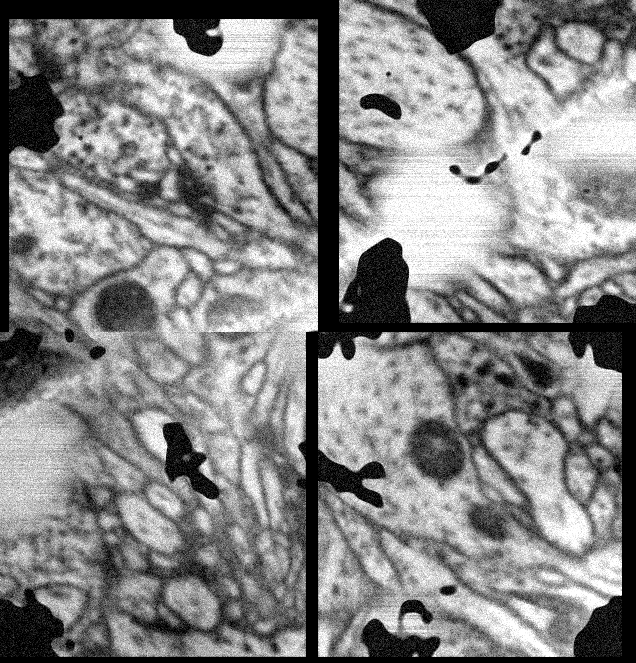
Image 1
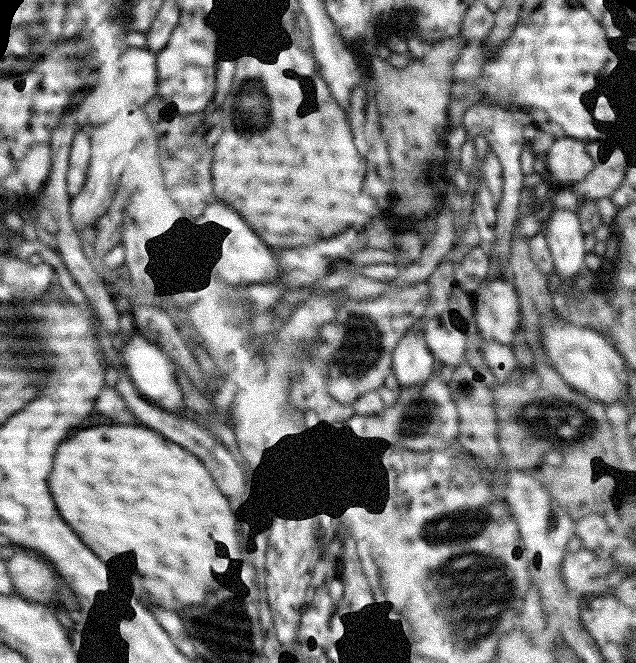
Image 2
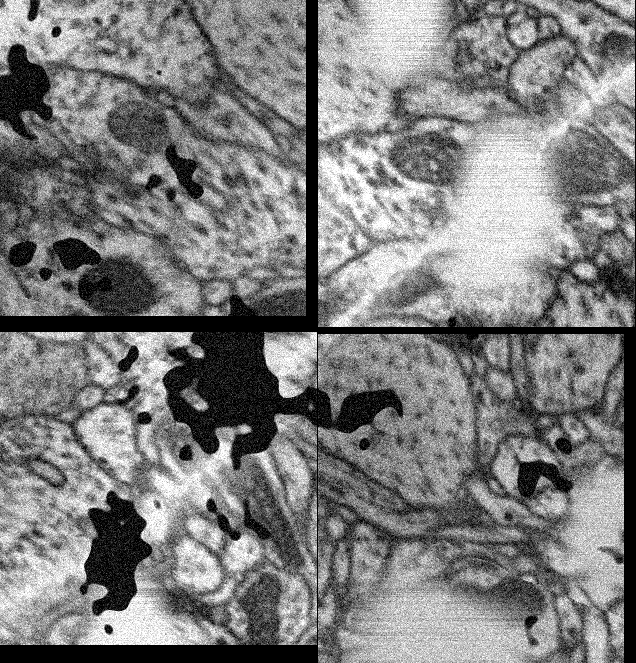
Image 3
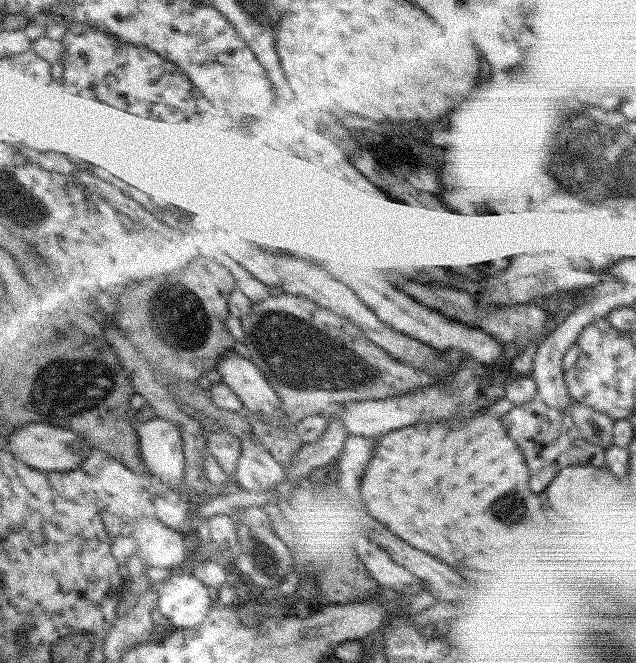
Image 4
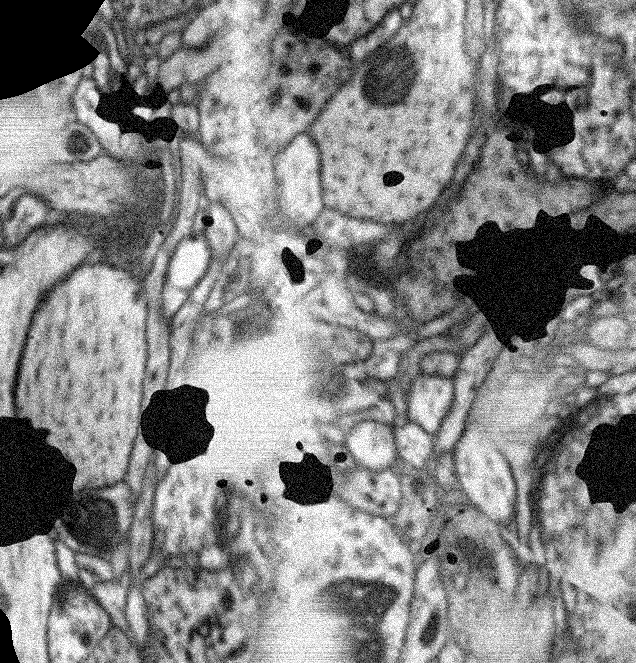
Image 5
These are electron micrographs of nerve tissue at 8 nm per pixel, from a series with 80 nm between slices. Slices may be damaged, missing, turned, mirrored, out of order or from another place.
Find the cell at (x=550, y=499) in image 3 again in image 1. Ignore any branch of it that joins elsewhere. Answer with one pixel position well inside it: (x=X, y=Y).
(x=582, y=478)

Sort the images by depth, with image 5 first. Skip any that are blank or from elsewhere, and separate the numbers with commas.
5, 2, 1, 4, 3

